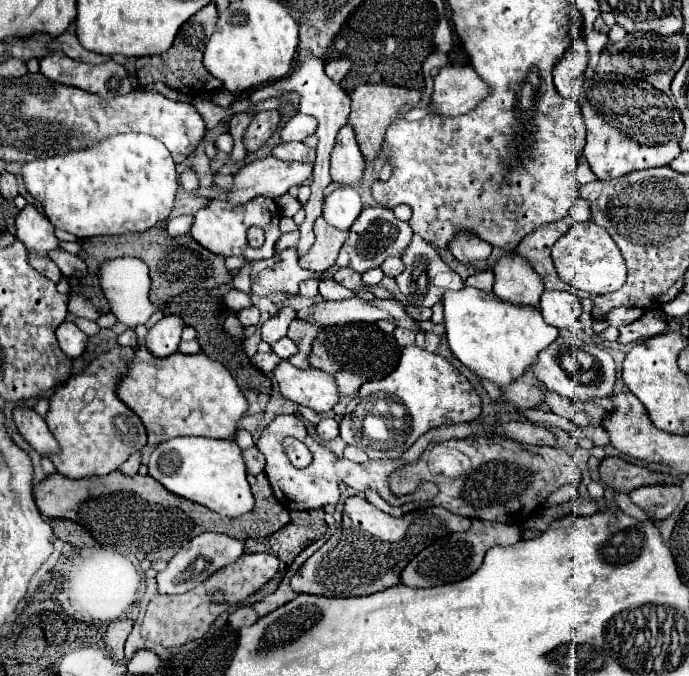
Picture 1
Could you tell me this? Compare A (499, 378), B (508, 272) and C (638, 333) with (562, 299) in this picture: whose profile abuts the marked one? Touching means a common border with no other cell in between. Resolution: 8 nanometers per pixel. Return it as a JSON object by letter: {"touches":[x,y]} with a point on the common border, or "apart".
{"A":{"touches":[546,321]},"B":{"touches":[540,297]},"C":"apart"}

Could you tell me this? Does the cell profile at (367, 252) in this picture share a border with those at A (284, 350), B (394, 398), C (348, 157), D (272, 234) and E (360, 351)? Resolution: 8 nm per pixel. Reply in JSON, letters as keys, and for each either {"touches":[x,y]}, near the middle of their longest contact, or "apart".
{"A":"apart","B":"apart","C":"apart","D":"apart","E":"apart"}

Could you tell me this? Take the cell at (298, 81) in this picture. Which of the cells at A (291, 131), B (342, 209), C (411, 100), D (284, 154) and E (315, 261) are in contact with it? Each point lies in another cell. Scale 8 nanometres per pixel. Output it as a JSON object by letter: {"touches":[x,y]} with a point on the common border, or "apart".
{"A":{"touches":[311,117]},"B":{"touches":[321,206]},"C":{"touches":[349,108]},"D":{"touches":[315,156]},"E":{"touches":[313,235]}}

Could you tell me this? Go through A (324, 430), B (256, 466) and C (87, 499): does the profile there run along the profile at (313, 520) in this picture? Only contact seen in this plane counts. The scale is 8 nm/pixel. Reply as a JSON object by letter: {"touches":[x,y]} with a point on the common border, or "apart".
{"A":"apart","B":"apart","C":{"touches":[273,532]}}

